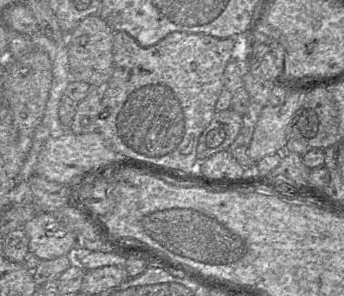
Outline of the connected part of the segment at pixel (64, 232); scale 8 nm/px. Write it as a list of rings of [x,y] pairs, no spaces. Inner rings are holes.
[[[38,212],[24,224],[23,230],[29,237],[29,251],[41,260],[67,255],[76,247],[72,228],[62,225],[53,213]]]

